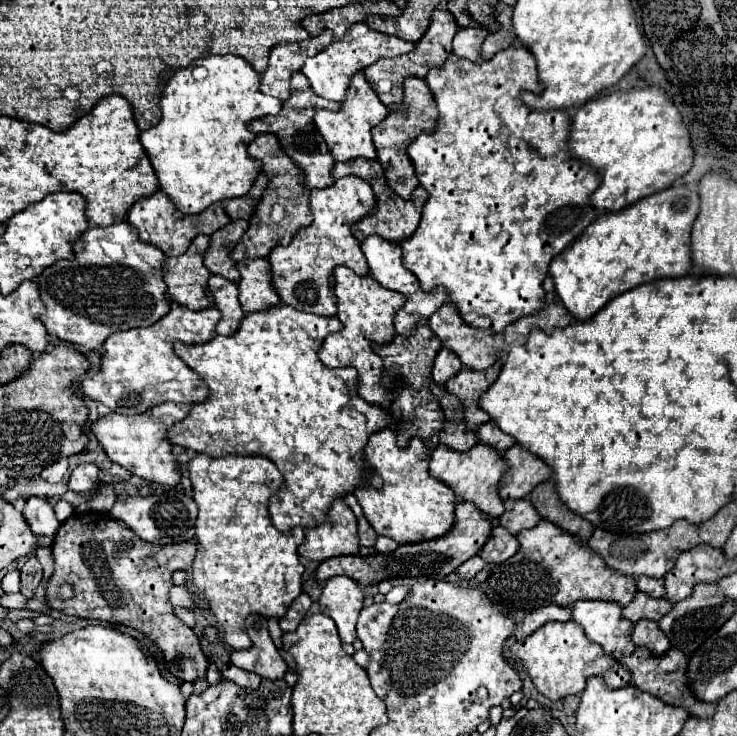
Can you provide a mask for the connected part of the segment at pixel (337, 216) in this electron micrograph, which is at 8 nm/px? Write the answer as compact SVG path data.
M347 176L335 180L335 184L327 188L311 190L309 208L313 214L313 222L301 228L293 236L289 246L275 246L269 252L267 260L271 264L271 284L283 304L289 304L301 312L333 316L337 314L335 294L329 284L333 268L347 266L355 270L355 274L369 272L359 242L351 234L351 222L361 220L375 210L375 196L365 180L357 176Z

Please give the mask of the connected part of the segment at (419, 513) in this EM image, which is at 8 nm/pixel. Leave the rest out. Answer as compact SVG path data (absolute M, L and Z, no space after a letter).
M383 428L371 434L363 458L371 464L371 476L377 474L383 480L383 486L375 488L367 480L363 486L355 488L353 494L377 534L389 536L397 544L407 544L437 538L451 528L455 494L443 482L429 476L429 452L421 438L411 438L407 448L399 448L395 432L391 428Z

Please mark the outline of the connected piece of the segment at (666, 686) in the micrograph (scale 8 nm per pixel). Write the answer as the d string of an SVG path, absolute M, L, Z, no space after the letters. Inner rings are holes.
M635 648L633 654L613 654L613 660L619 662L623 668L627 668L631 672L631 682L629 682L631 686L657 696L661 702L665 702L669 706L677 706L677 708L689 710L689 716L695 716L695 718L701 718L701 720L713 716L717 704L703 704L703 702L695 700L695 696L687 690L685 670L687 670L687 660L689 658L683 652L671 648L671 650L667 650L667 654L663 654L659 658L653 658L649 654L649 650ZM681 660L683 660L683 664L681 664Z

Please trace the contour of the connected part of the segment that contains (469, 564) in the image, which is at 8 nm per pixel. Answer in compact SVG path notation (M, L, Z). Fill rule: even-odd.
M473 556L473 558L469 558L467 562L463 562L455 572L457 572L457 576L459 576L461 580L471 580L483 566L485 566L485 562L483 562L479 556Z

